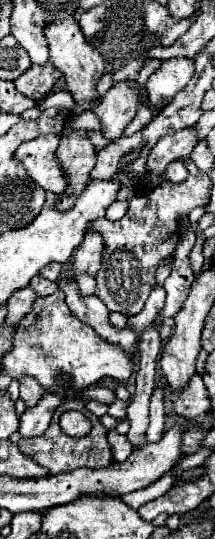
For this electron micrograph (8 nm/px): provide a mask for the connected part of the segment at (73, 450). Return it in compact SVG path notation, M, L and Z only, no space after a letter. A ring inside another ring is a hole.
M66 399L58 409L56 409L56 415L48 427L48 431L36 439L20 439L18 441L18 449L26 455L26 457L32 457L36 463L40 463L42 467L46 467L50 473L64 473L64 471L72 471L72 469L78 469L78 467L90 467L90 469L100 469L100 467L108 467L112 463L112 447L108 443L108 431L106 427L98 421L96 415L88 413L88 417L92 419L92 431L88 437L82 437L82 439L74 439L74 437L68 437L60 425L58 425L58 419L64 411L78 411L78 409L86 409L86 401L84 399Z

